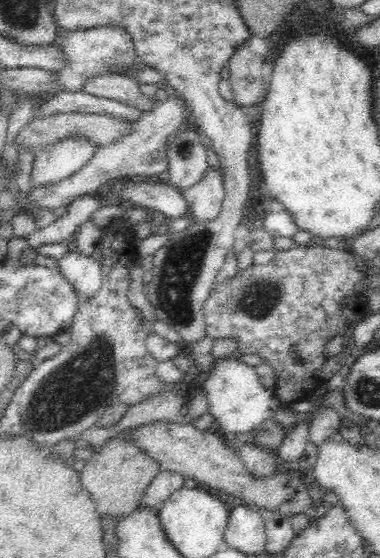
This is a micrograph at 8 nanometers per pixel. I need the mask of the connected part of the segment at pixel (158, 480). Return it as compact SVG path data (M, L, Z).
M161 469L158 475L149 483L141 499L141 505L158 511L162 503L180 487L184 485L185 477L179 473L172 473Z

